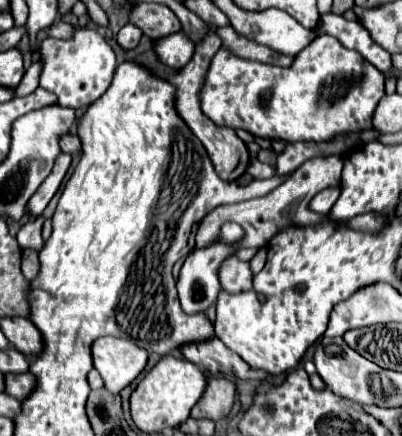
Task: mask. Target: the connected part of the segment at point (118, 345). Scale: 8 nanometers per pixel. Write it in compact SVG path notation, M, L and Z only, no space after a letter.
M103 336L93 344L93 364L99 370L105 388L119 394L129 386L147 364L147 350L125 340Z

